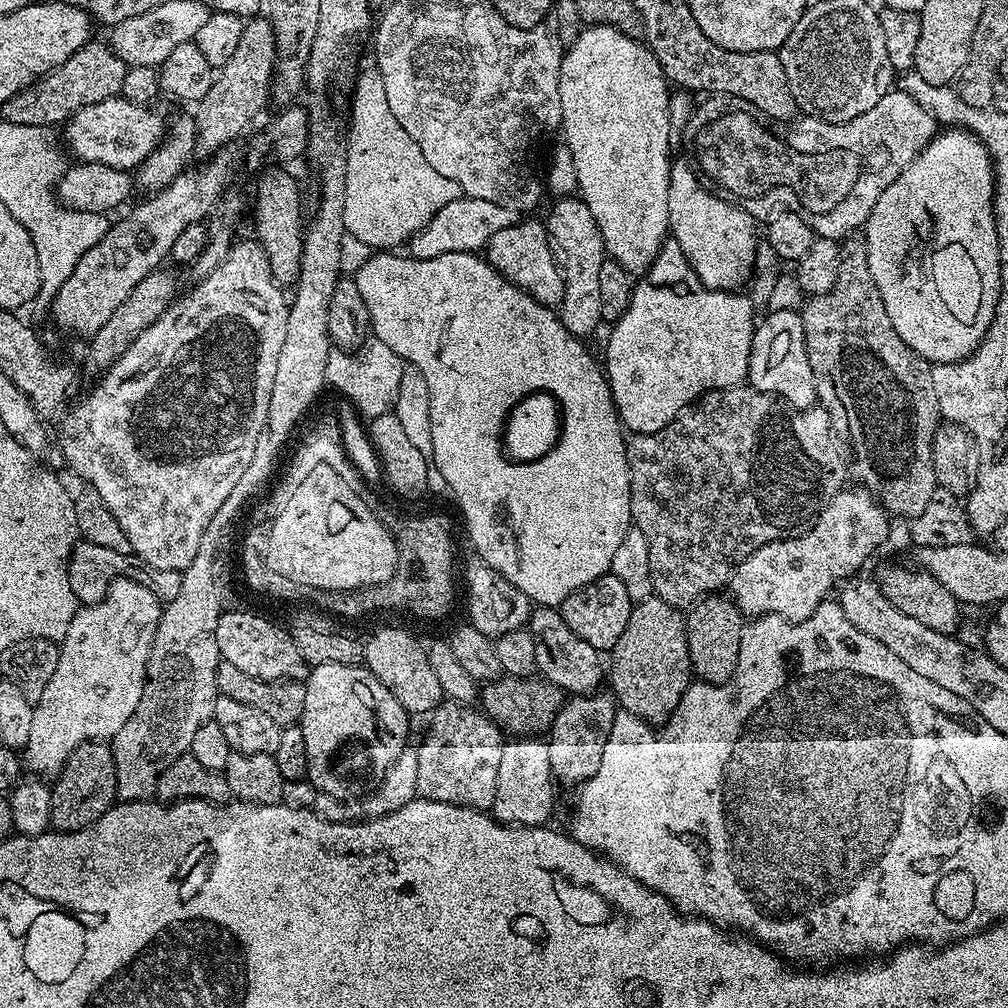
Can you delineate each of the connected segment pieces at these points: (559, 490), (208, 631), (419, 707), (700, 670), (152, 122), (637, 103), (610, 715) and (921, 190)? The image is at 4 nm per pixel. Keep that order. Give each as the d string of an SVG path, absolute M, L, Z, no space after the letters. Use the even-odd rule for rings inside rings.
M380 250L361 266L360 269L354 273L354 279L358 286L358 291L362 294L362 302L366 302L366 310L368 311L368 323L370 325L370 332L373 337L382 342L386 342L386 346L390 346L390 350L394 350L394 354L398 354L405 362L407 362L415 371L419 372L422 378L426 378L426 386L430 390L430 438L432 439L432 454L430 457L431 463L440 471L442 479L448 483L448 488L452 491L452 496L456 499L456 504L460 507L460 512L464 515L464 524L468 527L468 536L472 539L472 544L476 547L476 552L481 561L487 564L488 567L493 568L498 574L502 574L506 579L511 582L518 590L522 590L522 594L526 594L528 599L532 601L533 605L549 605L558 606L570 594L574 594L576 588L586 586L590 582L597 580L599 576L605 575L610 569L611 559L617 553L618 546L621 545L622 540L626 537L628 529L633 527L632 511L630 510L630 470L628 469L628 445L626 443L626 432L620 422L620 416L616 412L616 405L612 402L612 391L608 385L607 375L596 360L590 353L584 349L585 341L578 338L574 334L570 334L570 330L566 330L566 326L562 326L559 315L553 309L547 308L545 304L540 304L534 298L530 298L530 294L526 294L518 286L514 286L502 274L498 274L498 270L494 270L494 266L490 266L487 259L483 255L475 252L455 252L454 254L442 254L438 258L430 258L429 260L414 260L407 254L401 256L392 250ZM523 400L528 400L528 409L524 412L524 417L520 420L520 428L524 432L532 432L535 428L545 428L546 431L552 432L555 428L560 428L560 436L556 436L548 444L548 449L545 450L541 456L536 456L533 460L524 460L521 464L516 464L516 456L512 453L512 440L508 436L504 436L504 427L508 424L508 415L519 406Z
M204 532L202 542L198 546L198 554L194 554L194 562L190 562L190 566L186 566L180 573L178 594L163 605L146 666L148 678L144 681L142 699L138 701L134 714L130 714L126 726L122 726L122 730L118 730L118 734L110 741L116 771L116 795L121 801L155 797L156 780L162 774L162 770L166 770L166 766L173 764L179 756L189 755L198 726L213 719L212 711L218 695L216 671L222 662L216 637L218 618L222 611L222 580L218 575L217 559L218 549L206 540Z
M380 628L367 641L362 644L364 650L363 667L375 674L378 682L398 698L405 712L431 713L437 704L441 703L442 693L438 686L438 678L434 670L430 670L428 653L425 645L419 644L404 628Z
M709 594L696 601L686 612L688 653L692 671L703 683L725 684L736 673L740 635L746 623L735 600L724 594Z
M111 96L102 102L96 102L90 106L82 106L82 110L75 112L63 125L64 140L68 143L67 151L76 155L77 161L89 164L98 162L106 166L114 166L125 170L139 168L141 162L153 152L166 135L166 120L160 112L155 112L155 107L146 104L135 104L125 100L123 96Z
M594 24L585 27L578 39L573 44L567 45L564 57L560 63L560 81L558 82L558 94L562 98L562 118L560 128L564 132L563 143L570 150L576 167L576 186L579 199L590 206L590 214L594 214L594 222L602 234L605 253L611 259L619 262L629 274L643 274L648 267L658 258L658 250L669 239L670 229L668 226L668 199L670 198L670 170L674 163L674 156L668 153L668 136L673 135L673 130L668 117L668 101L670 97L670 84L660 69L660 63L654 58L648 45L641 42L637 37L622 34L616 28Z
M573 695L565 699L546 733L552 774L561 785L585 784L591 776L598 774L598 766L602 766L602 754L618 715L618 705L611 695L598 695Z
M957 126L949 132L941 131L933 136L932 141L916 154L910 162L910 166L906 166L906 170L902 170L902 174L898 174L898 178L890 185L886 186L886 190L882 194L882 198L878 198L878 202L874 202L874 210L870 214L867 224L862 229L864 241L863 247L868 254L868 265L870 266L870 274L874 278L874 286L878 286L878 294L882 294L882 302L886 306L886 314L890 314L890 322L894 322L894 330L898 330L898 338L902 338L902 342L906 342L906 346L910 346L910 350L914 350L921 356L922 359L931 362L932 364L956 364L960 360L964 360L972 354L974 349L984 341L984 335L988 332L988 327L992 324L992 319L996 313L998 306L998 298L1000 297L1000 239L996 233L996 209L994 207L994 161L988 154L988 148L977 136L965 130L963 127ZM944 316L948 316L948 324L940 324L944 320Z

